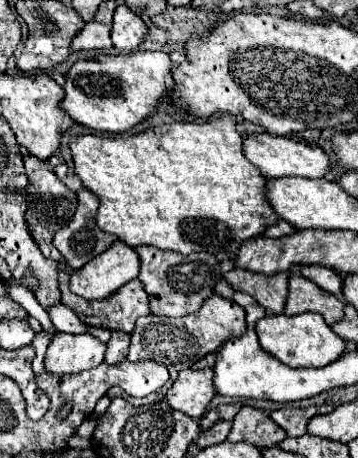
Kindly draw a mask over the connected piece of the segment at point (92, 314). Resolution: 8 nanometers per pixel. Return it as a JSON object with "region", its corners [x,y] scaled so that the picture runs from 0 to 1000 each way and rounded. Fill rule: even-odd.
{"region":[[[182,594],[165,598],[165,624],[170,624],[170,659],[182,668],[193,668],[221,690],[221,699],[243,712],[271,712],[271,716],[299,716],[299,721],[338,721],[338,725],[366,729],[372,712],[377,712],[377,699],[394,694],[394,690],[422,686],[411,638],[399,633],[399,620],[388,611],[355,616],[349,624],[338,624],[338,633],[327,633],[321,642],[304,642],[288,655],[226,655],[221,646],[209,646],[193,633],[193,598],[182,598]]]}

